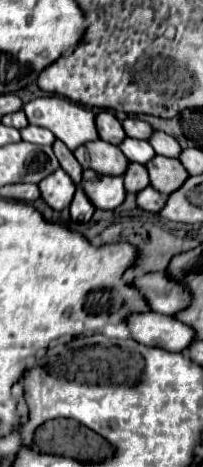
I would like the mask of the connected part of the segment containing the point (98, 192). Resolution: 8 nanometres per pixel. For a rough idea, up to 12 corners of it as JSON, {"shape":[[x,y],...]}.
{"shape":[[83,176],[81,188],[101,210],[125,200],[121,176]]}

